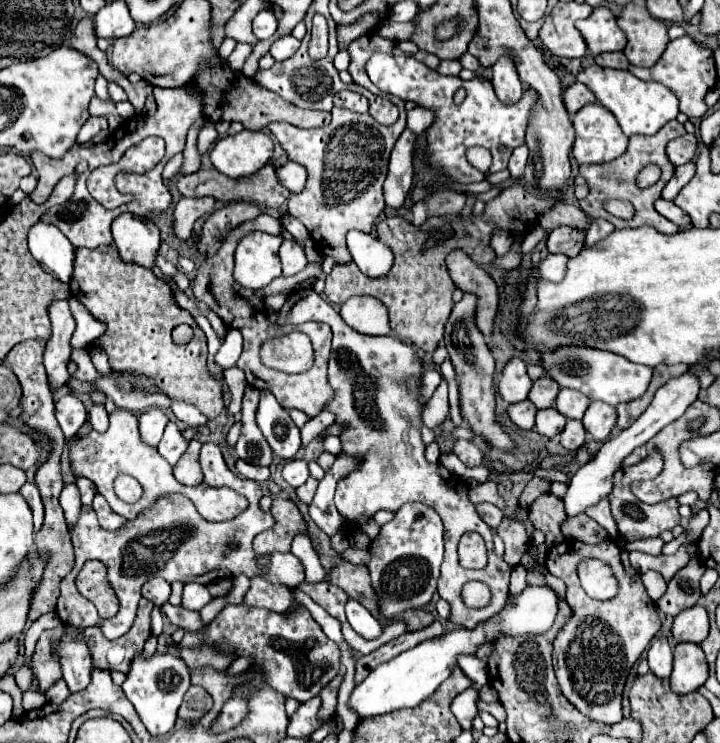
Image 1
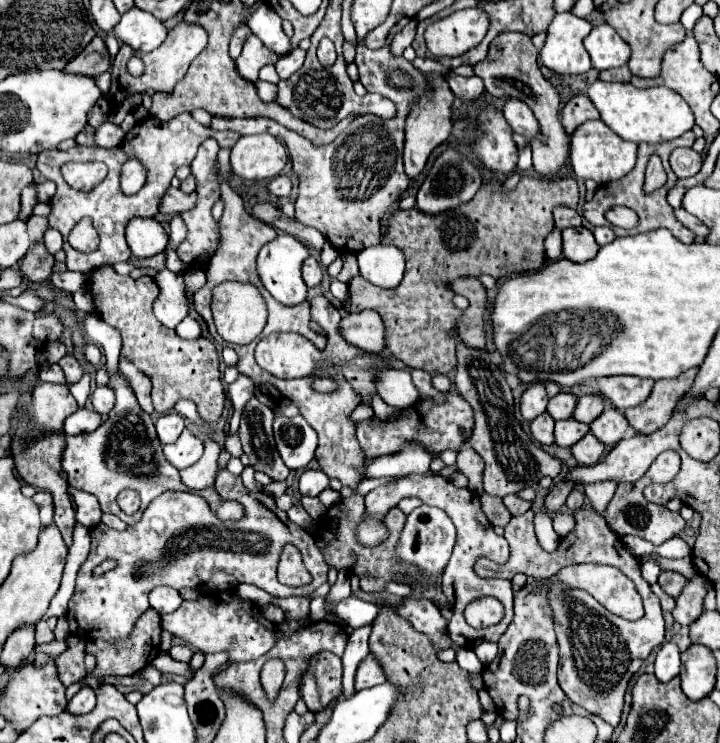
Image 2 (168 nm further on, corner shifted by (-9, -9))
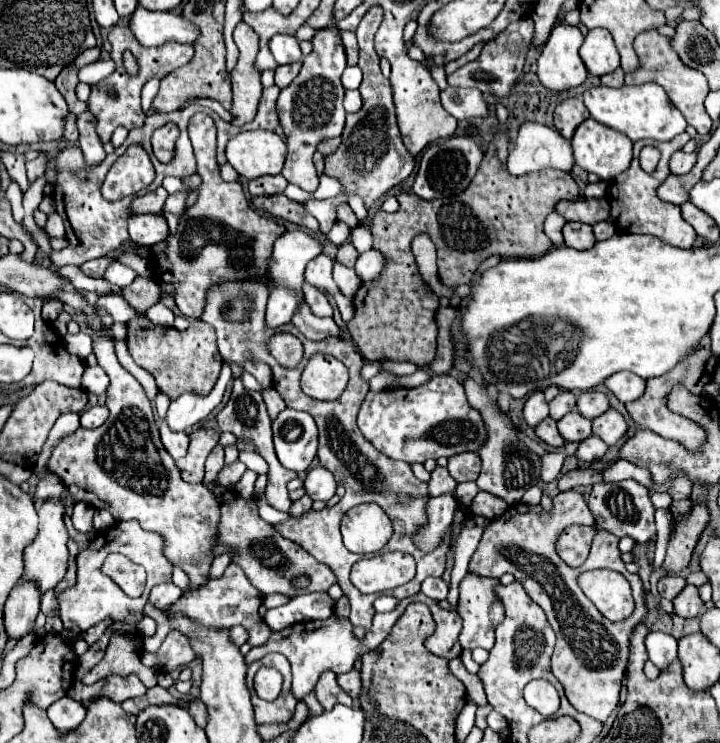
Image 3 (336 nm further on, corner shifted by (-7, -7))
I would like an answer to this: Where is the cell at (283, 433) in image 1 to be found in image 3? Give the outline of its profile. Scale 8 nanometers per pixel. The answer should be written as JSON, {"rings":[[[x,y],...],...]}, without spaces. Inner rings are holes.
{"rings":[[[284,408],[272,422],[274,448],[280,464],[294,472],[308,470],[316,456],[318,428],[308,412]]]}

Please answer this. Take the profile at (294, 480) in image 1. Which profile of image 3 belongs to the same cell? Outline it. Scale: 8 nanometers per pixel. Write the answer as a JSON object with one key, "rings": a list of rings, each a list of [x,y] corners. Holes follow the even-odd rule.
{"rings":[[[320,466],[320,468],[314,468],[314,470],[308,472],[304,488],[306,488],[306,494],[312,500],[324,500],[324,502],[328,502],[336,494],[338,484],[334,480],[334,474]]]}

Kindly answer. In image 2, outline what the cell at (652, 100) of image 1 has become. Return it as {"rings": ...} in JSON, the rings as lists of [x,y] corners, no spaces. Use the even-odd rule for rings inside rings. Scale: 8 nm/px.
{"rings":[[[596,80],[588,88],[588,98],[598,108],[600,118],[620,138],[636,142],[636,144],[674,140],[694,126],[694,116],[692,116],[692,110],[688,108],[686,100],[682,96],[678,96],[676,92],[664,88],[664,86],[636,88],[630,82],[628,84],[618,84],[618,82]]]}

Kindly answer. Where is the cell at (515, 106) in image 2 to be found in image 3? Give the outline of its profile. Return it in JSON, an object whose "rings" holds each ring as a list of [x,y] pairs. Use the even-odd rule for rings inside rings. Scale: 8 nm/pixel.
{"rings":[[[524,122],[516,144],[510,150],[508,170],[512,176],[522,176],[526,172],[544,168],[564,170],[570,174],[574,168],[572,146],[554,128],[536,122]]]}

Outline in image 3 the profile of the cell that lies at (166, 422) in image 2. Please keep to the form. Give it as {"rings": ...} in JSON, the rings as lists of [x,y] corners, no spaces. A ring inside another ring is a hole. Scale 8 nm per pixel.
{"rings":[[[224,362],[222,364],[222,374],[214,386],[214,390],[206,396],[198,396],[194,392],[186,392],[182,396],[178,396],[176,400],[172,400],[170,408],[168,408],[168,416],[166,422],[170,426],[170,430],[178,432],[178,430],[188,430],[194,424],[198,424],[200,420],[204,420],[220,402],[224,396],[224,388],[228,384],[228,380],[232,378],[232,370],[230,364]]]}

